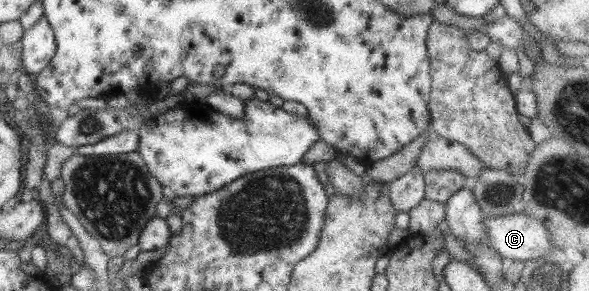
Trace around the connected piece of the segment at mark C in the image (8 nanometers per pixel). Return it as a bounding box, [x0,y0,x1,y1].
[484,213,552,263]

